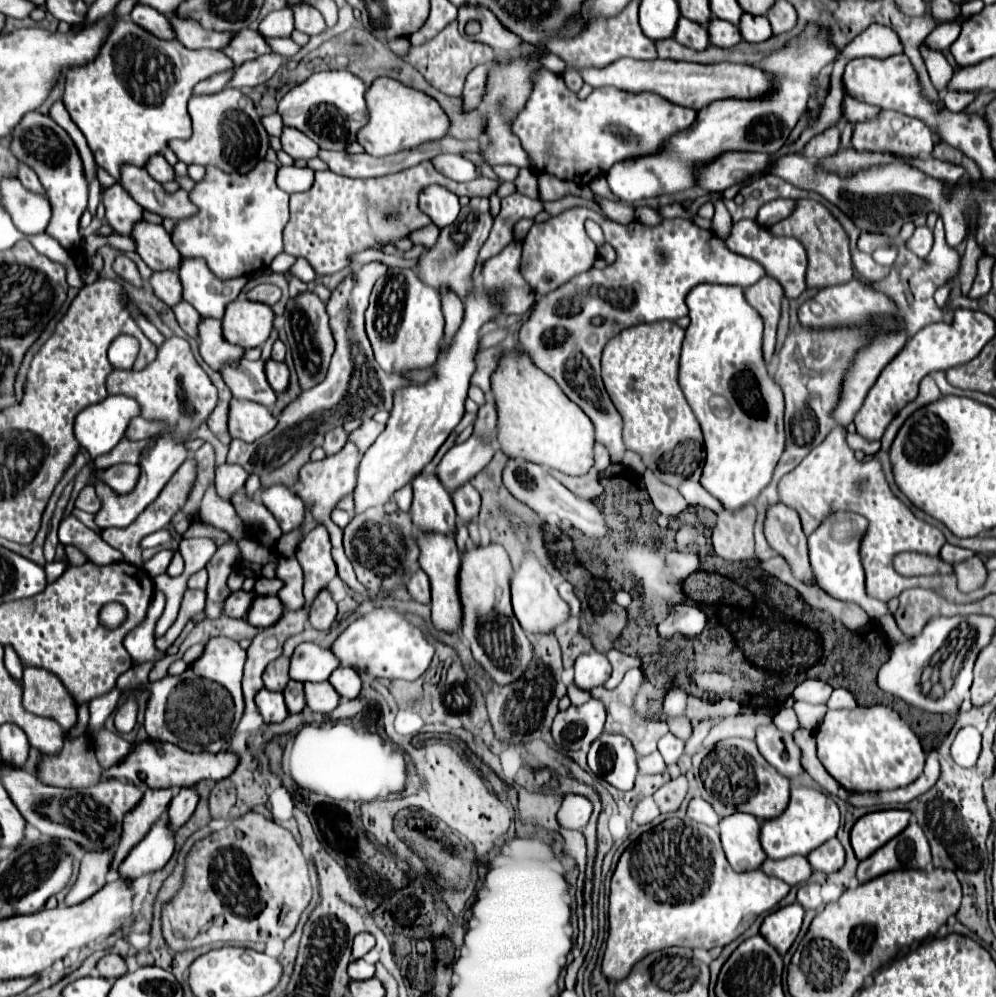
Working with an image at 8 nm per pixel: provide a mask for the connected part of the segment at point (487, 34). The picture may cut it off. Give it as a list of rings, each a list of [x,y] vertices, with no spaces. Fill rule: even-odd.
[[[460,8],[458,10],[458,24],[460,24],[460,32],[462,36],[470,38],[470,40],[476,40],[476,42],[482,42],[482,44],[488,44],[492,46],[494,50],[506,50],[506,52],[520,52],[520,46],[522,46],[522,40],[518,36],[514,36],[512,32],[506,32],[506,28],[502,28],[502,24],[498,24],[498,20],[494,20],[492,12],[486,12],[486,8]],[[470,20],[476,20],[480,22],[482,30],[474,36],[468,36],[464,32],[464,26],[470,22]]]

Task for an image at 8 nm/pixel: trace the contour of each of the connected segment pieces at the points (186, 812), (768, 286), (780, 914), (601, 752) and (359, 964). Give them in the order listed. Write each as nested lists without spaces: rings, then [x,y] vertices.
[[[192,786],[182,788],[170,802],[170,824],[174,824],[174,828],[184,826],[192,816],[194,808],[198,806],[198,800],[200,796]]]
[[[766,276],[766,280],[760,280],[758,284],[754,284],[754,288],[746,288],[744,294],[764,320],[764,358],[766,362],[770,362],[776,346],[776,326],[780,320],[784,290],[778,280]]]
[[[794,902],[790,906],[784,906],[784,908],[768,914],[762,922],[760,934],[780,954],[786,954],[800,932],[802,918],[804,918],[804,908],[798,902]]]
[[[602,732],[590,746],[588,766],[618,790],[632,790],[638,772],[638,754],[626,736]]]
[[[352,960],[348,974],[352,980],[368,980],[376,974],[376,968],[374,968],[374,964],[368,964],[366,960]]]

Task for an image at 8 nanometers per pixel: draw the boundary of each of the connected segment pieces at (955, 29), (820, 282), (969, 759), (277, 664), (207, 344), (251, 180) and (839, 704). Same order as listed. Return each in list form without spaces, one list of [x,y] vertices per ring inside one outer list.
[[[950,22],[950,24],[940,24],[934,32],[930,32],[924,40],[926,48],[932,48],[936,52],[944,52],[950,48],[950,44],[954,44],[954,40],[960,34],[960,24],[958,22]]]
[[[798,200],[794,212],[768,228],[774,234],[796,236],[808,250],[810,266],[808,266],[808,288],[824,288],[832,284],[844,284],[852,280],[852,260],[848,250],[848,236],[840,228],[840,222],[818,202],[814,200]]]
[[[974,726],[962,728],[952,742],[950,754],[958,766],[962,766],[962,768],[974,766],[978,760],[978,754],[980,754],[980,732]]]
[[[280,656],[278,660],[270,662],[270,664],[266,666],[266,670],[264,670],[264,676],[262,676],[264,686],[266,686],[268,690],[282,692],[282,690],[288,686],[288,682],[290,682],[288,670],[290,670],[290,658],[286,658],[286,656]]]
[[[202,320],[200,324],[200,356],[204,362],[220,372],[224,364],[232,364],[244,358],[244,350],[230,344],[220,328],[220,320]]]
[[[262,160],[262,164],[258,164],[258,168],[250,170],[246,176],[234,176],[218,168],[206,168],[204,180],[198,182],[194,190],[190,192],[190,200],[194,200],[194,204],[198,204],[200,208],[198,216],[194,216],[194,220],[186,220],[186,224],[176,224],[174,234],[172,234],[172,240],[178,252],[184,258],[204,258],[208,268],[220,280],[250,276],[258,268],[268,268],[274,256],[284,252],[282,230],[288,222],[288,198],[290,196],[288,192],[278,188],[276,172],[278,172],[278,166],[268,160]]]
[[[836,688],[833,690],[830,700],[826,702],[828,709],[852,709],[857,706],[854,695],[845,688]]]

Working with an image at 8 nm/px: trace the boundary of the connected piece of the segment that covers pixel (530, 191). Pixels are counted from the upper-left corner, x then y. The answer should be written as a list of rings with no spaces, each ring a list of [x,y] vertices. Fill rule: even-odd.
[[[522,168],[520,170],[520,176],[516,178],[516,188],[520,194],[524,196],[530,196],[530,198],[538,198],[538,192],[536,192],[536,174],[530,172],[528,168]]]

